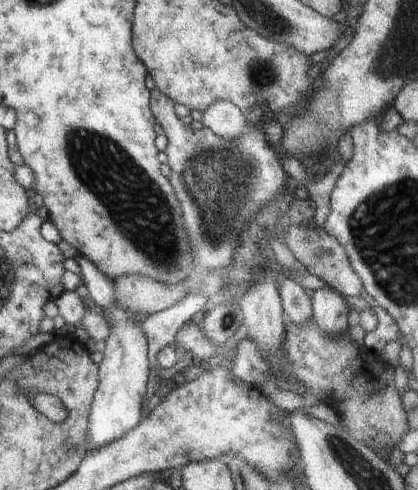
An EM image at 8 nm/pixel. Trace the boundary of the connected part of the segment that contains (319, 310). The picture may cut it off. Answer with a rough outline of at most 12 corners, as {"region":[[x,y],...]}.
{"region":[[324,284],[310,293],[312,316],[327,336],[349,327],[347,300]]}

